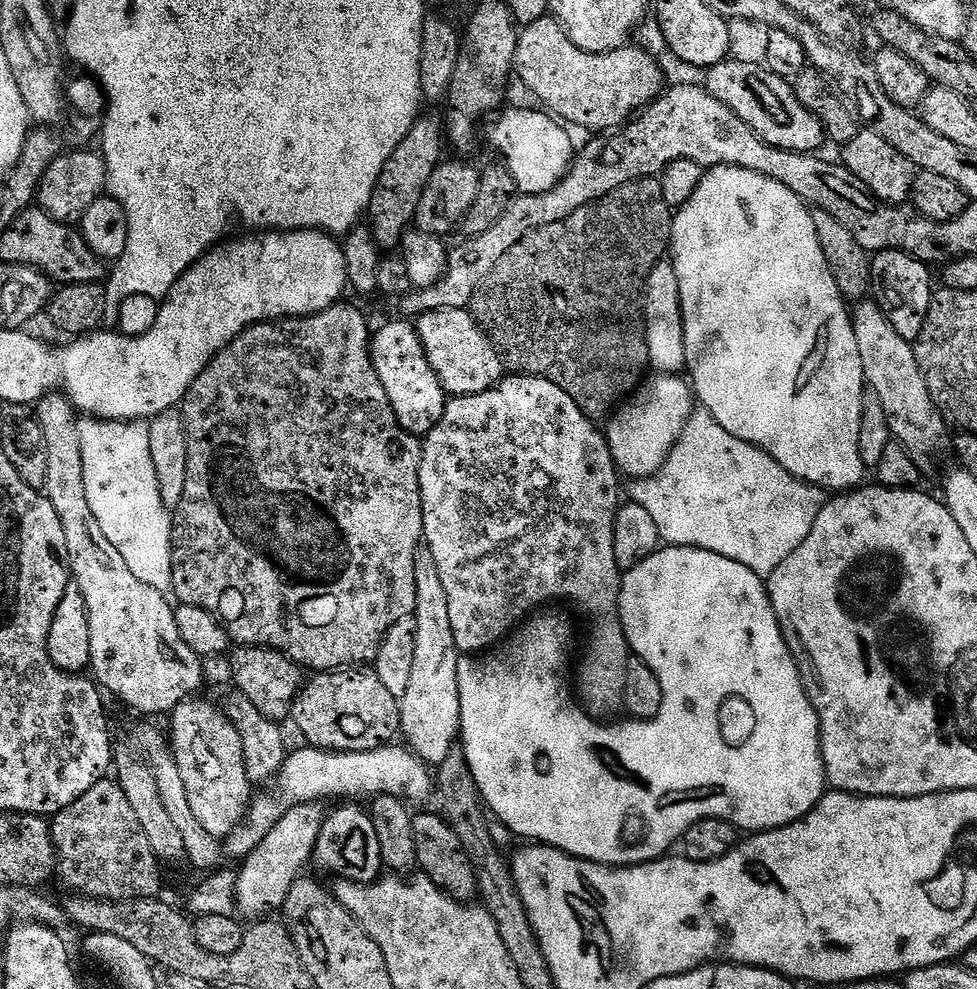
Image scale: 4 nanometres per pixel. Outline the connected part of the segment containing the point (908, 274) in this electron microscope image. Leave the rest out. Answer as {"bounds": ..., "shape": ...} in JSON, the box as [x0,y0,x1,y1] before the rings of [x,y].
{"bounds":[870,251,934,342],"shape":[[[888,251],[875,253],[870,260],[870,288],[874,293],[874,299],[881,310],[886,314],[890,326],[902,334],[910,342],[914,342],[922,334],[922,326],[928,317],[928,311],[932,305],[934,287],[932,288],[932,276],[928,273],[929,265],[915,256],[906,258],[906,252],[890,254]]]}

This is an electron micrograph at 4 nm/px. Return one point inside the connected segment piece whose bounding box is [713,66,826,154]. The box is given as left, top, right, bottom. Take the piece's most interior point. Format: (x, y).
(768, 104)

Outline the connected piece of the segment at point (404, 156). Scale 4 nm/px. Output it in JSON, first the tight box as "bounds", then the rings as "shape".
{"bounds":[366,115,446,250],"shape":[[[421,115],[410,130],[410,134],[406,134],[406,138],[398,142],[398,150],[394,150],[394,154],[390,154],[390,158],[384,163],[384,173],[378,178],[366,213],[367,219],[372,219],[372,237],[381,249],[388,250],[396,243],[397,247],[405,239],[410,225],[415,221],[424,187],[430,182],[434,170],[442,163],[443,156],[440,155],[444,152],[443,136],[446,136],[446,132],[442,124],[441,128],[434,117]]]}

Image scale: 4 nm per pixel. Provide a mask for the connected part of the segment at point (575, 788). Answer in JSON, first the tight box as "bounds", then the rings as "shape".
{"bounds":[458,546,826,865],"shape":[[[664,546],[641,564],[635,564],[623,573],[620,581],[620,625],[624,628],[624,637],[628,639],[629,649],[635,655],[636,652],[640,655],[644,663],[641,665],[654,673],[662,686],[662,702],[651,720],[632,718],[629,724],[604,724],[608,722],[593,718],[579,703],[572,704],[564,689],[564,624],[556,616],[539,616],[532,618],[537,620],[529,619],[499,646],[483,654],[461,655],[458,662],[459,739],[462,744],[464,740],[464,760],[472,771],[471,783],[475,791],[479,792],[487,811],[491,815],[493,812],[514,835],[528,840],[524,842],[539,842],[576,856],[579,860],[593,860],[596,864],[634,865],[671,853],[675,849],[672,847],[675,844],[677,847],[683,841],[686,830],[690,830],[690,826],[699,820],[725,820],[736,825],[737,829],[744,831],[745,828],[748,834],[769,832],[772,828],[784,828],[796,820],[804,819],[823,798],[826,777],[824,755],[820,749],[820,714],[817,705],[812,705],[804,689],[800,668],[788,649],[781,617],[772,609],[765,581],[754,574],[754,570],[742,566],[742,562],[722,558],[722,554],[701,548]]]}

